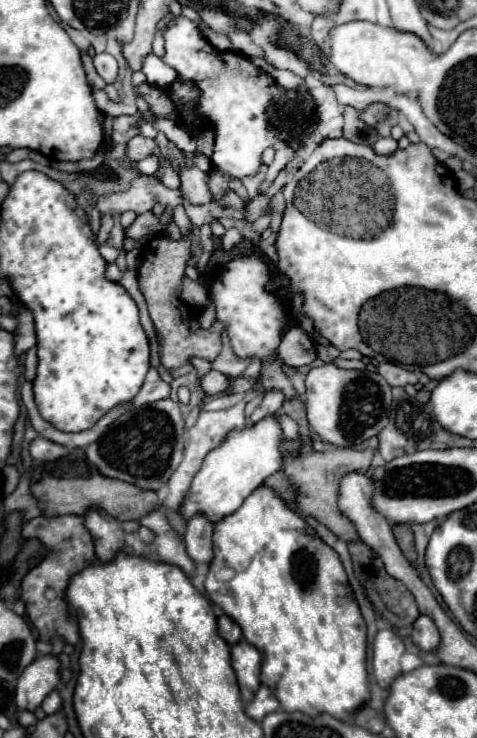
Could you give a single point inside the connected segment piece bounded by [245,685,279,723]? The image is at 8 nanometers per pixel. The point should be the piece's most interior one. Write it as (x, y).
(264, 702)

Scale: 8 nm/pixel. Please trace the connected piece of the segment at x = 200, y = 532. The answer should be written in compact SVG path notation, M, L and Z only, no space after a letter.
M195 515L187 521L187 533L185 533L185 547L187 555L195 563L211 563L213 551L211 551L211 535L213 535L213 523L205 519L203 515Z

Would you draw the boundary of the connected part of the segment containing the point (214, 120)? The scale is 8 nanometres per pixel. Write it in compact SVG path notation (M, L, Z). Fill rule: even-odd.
M179 17L177 23L163 33L163 37L163 61L173 67L179 77L195 81L199 89L199 113L209 121L209 125L215 127L215 153L211 157L215 171L211 171L209 177L213 197L221 199L227 189L229 175L237 179L253 175L261 165L261 153L267 147L275 147L279 143L279 139L269 131L267 125L267 105L275 97L281 97L285 91L269 73L255 67L247 57L233 51L215 51L187 17Z

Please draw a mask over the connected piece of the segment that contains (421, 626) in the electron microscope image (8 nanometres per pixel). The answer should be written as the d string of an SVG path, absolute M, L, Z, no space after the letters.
M421 615L415 625L413 625L413 631L411 631L411 641L417 645L417 649L421 653L433 653L439 649L439 643L441 643L441 635L435 627L435 623L427 617L427 615Z

